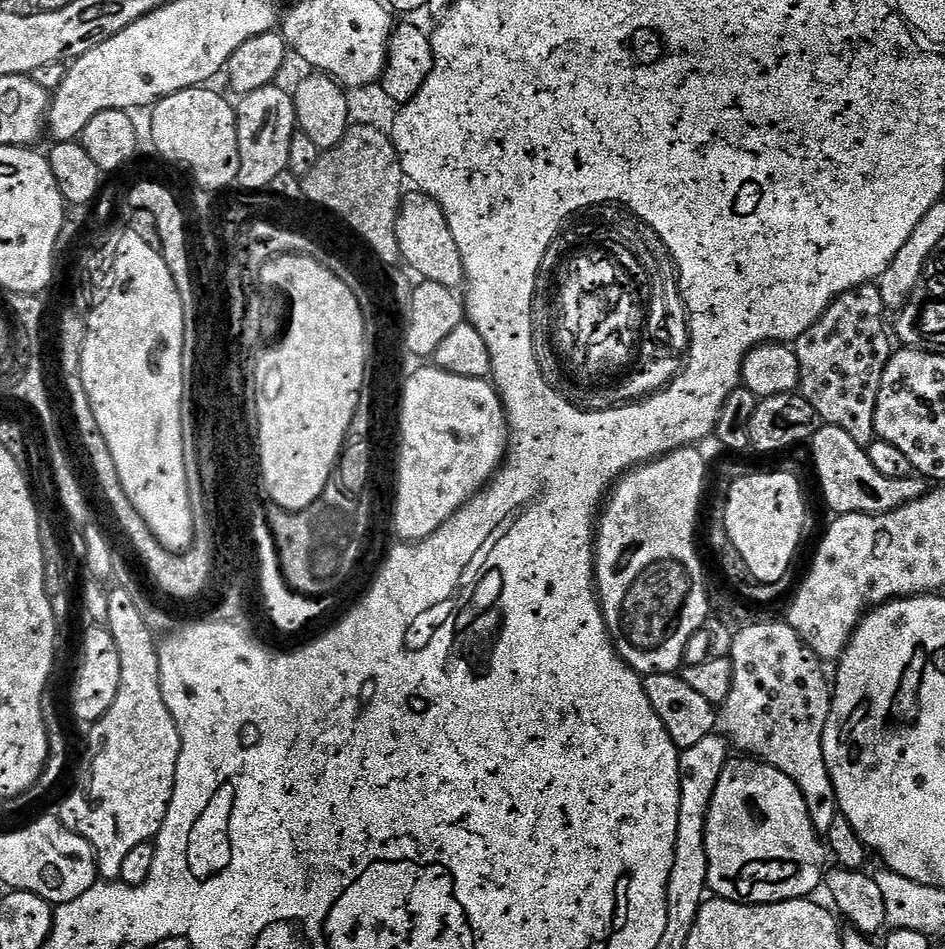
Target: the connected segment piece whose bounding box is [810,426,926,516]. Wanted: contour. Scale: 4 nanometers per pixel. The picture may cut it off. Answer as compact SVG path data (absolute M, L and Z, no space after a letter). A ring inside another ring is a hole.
M831 426L817 427L816 435L810 441L812 460L816 463L816 476L820 479L820 488L824 491L824 500L833 508L836 514L886 514L906 506L924 495L926 484L923 479L907 480L904 476L887 476L870 457L867 456L865 445L854 442L846 430L838 430Z

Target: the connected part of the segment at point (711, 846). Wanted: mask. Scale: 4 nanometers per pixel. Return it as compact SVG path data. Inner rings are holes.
M755 758L740 759L744 760L732 760L724 769L719 769L712 799L707 801L704 841L709 889L719 899L739 904L777 904L811 897L825 877L826 844L810 822L810 810L806 810L802 790L798 790L796 783L786 778L782 770Z

